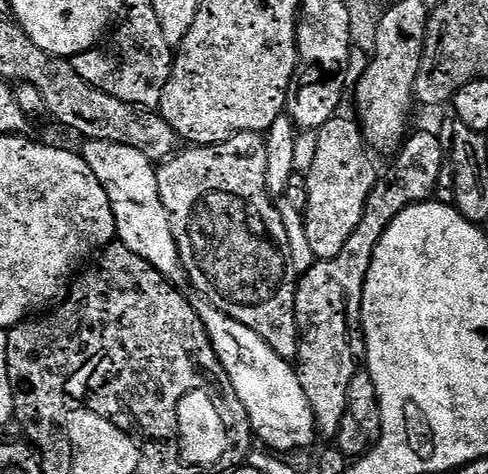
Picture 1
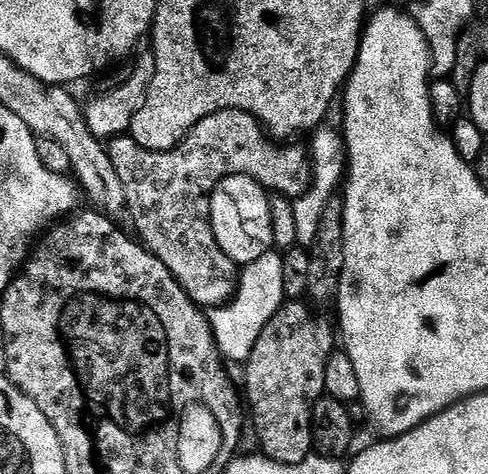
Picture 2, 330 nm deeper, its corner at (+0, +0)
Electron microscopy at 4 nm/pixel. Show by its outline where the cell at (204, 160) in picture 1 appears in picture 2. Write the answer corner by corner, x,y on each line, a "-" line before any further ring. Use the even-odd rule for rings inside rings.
226,109
202,118
185,139
168,152
143,149
128,134
113,136
107,141
108,157
114,162
114,170
118,170
118,178
122,178
126,212
132,215
139,243
163,262
186,295
201,309
211,310
227,304
236,295
238,283
238,268
230,268
232,260
222,254
210,222
211,195
216,184
228,176
249,176
266,190
282,196
297,198
308,193
304,180
312,180
312,176
304,176
304,172
312,172
309,153
303,147
282,149
275,143
279,144
266,135
255,116
238,109

